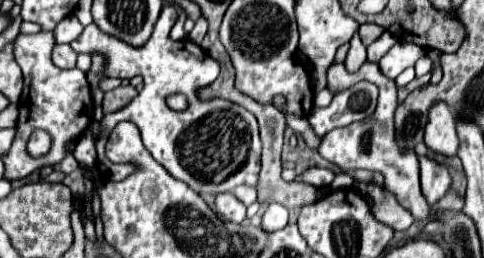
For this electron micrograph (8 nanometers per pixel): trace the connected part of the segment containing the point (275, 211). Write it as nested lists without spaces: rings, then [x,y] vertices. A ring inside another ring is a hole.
[[[272,203],[267,208],[267,212],[263,214],[263,224],[261,226],[267,232],[275,232],[275,230],[281,230],[287,224],[287,218],[289,218],[288,209],[279,203]]]

